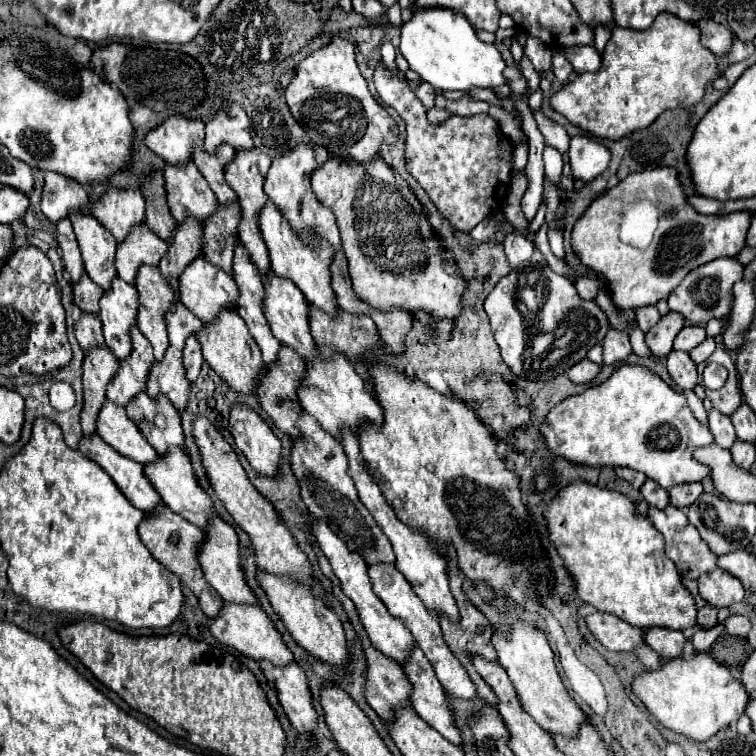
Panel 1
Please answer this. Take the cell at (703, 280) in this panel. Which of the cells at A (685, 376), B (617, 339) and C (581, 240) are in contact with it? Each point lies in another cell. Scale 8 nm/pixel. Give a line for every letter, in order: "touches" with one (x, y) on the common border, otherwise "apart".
A: apart
B: apart
C: touches (698, 267)

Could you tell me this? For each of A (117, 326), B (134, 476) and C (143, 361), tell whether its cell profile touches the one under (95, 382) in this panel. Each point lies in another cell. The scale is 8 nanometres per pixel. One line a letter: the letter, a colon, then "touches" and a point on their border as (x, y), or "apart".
A: touches (112, 353)
B: touches (90, 436)
C: touches (111, 380)

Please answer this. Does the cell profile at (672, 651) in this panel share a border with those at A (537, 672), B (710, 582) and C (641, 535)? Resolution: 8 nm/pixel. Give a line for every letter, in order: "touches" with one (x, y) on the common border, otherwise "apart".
A: apart
B: apart
C: touches (664, 627)

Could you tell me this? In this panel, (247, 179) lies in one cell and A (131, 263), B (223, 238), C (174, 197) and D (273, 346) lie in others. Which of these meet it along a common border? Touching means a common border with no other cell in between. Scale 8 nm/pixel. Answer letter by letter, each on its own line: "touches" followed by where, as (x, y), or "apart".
A: apart
B: touches (240, 223)
C: apart
D: touches (251, 260)

